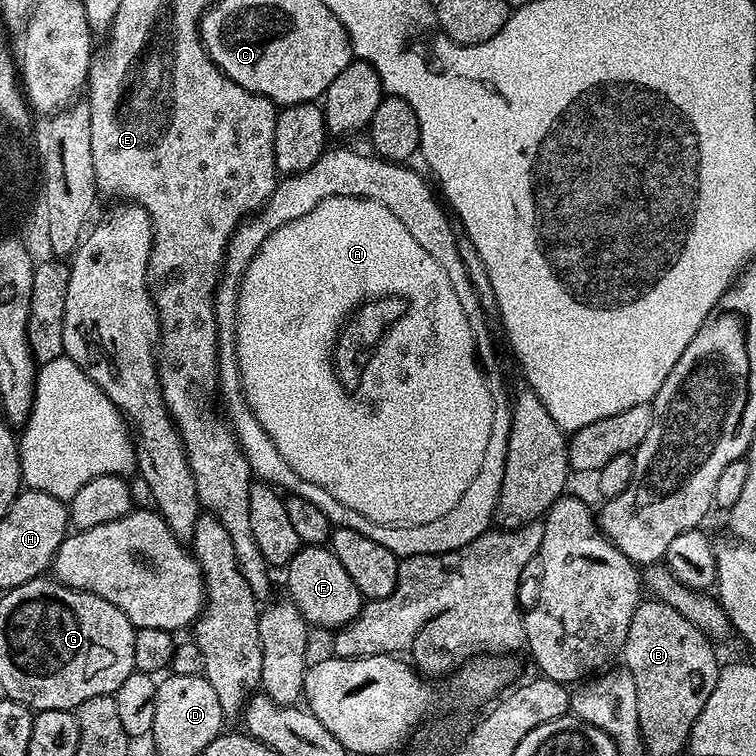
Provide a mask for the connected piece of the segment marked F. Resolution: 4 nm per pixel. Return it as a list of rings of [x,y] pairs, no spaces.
[[[319,544],[301,546],[298,554],[294,554],[294,558],[286,565],[287,572],[287,599],[297,608],[306,624],[313,629],[339,630],[360,613],[362,597],[358,586],[354,586],[354,581],[350,579],[350,574],[346,574],[342,562],[334,558],[331,547]]]

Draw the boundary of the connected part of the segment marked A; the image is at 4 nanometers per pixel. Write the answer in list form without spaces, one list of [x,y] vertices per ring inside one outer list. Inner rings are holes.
[[[336,148],[333,152],[325,150],[305,172],[281,179],[276,185],[274,194],[264,203],[263,208],[247,217],[236,229],[232,241],[228,243],[226,257],[228,270],[244,273],[244,277],[240,280],[240,293],[236,296],[236,320],[224,314],[216,317],[216,325],[220,331],[221,353],[227,354],[235,348],[236,352],[230,353],[228,360],[219,361],[218,392],[219,395],[224,395],[223,411],[231,423],[236,439],[240,442],[240,449],[248,459],[248,465],[252,467],[253,473],[261,481],[285,493],[306,498],[306,502],[314,502],[314,506],[318,506],[318,510],[322,510],[322,514],[326,514],[333,525],[349,528],[358,534],[366,534],[366,538],[374,538],[374,542],[382,542],[382,546],[386,546],[386,550],[390,550],[395,556],[401,558],[418,554],[437,556],[439,552],[458,550],[467,545],[464,540],[440,540],[440,524],[435,523],[444,519],[447,513],[464,499],[465,493],[479,477],[485,456],[488,455],[491,446],[501,439],[502,420],[500,424],[500,416],[496,413],[496,408],[504,411],[509,409],[510,392],[509,389],[504,389],[505,377],[501,373],[500,361],[496,358],[496,348],[492,344],[493,329],[488,328],[488,320],[484,317],[484,304],[480,301],[471,278],[468,277],[468,268],[464,265],[463,258],[460,257],[460,248],[456,245],[456,232],[452,229],[447,214],[440,209],[431,186],[414,169],[408,168],[412,166],[381,160],[379,156],[365,152],[355,152],[352,148]],[[337,179],[346,182],[346,196],[326,197],[308,214],[296,220],[296,212],[300,212],[300,204],[304,204],[304,200],[300,200],[300,188],[316,188],[316,180]],[[422,250],[426,250],[426,254],[430,254],[430,258],[434,258],[434,262],[438,262],[438,266],[446,270],[446,276],[438,276],[438,267],[432,268],[433,262],[422,262]],[[393,292],[398,293],[400,300],[408,303],[408,313],[400,319],[400,324],[396,324],[396,328],[392,328],[392,332],[388,332],[388,340],[380,344],[380,356],[376,356],[376,360],[368,360],[368,368],[364,368],[364,356],[356,356],[356,380],[360,380],[364,388],[356,384],[356,392],[344,392],[344,388],[340,388],[340,380],[336,380],[330,362],[336,340],[336,324],[340,324],[344,313],[348,312],[358,300],[363,300],[364,296],[372,296],[372,293],[387,293],[391,296]]]

